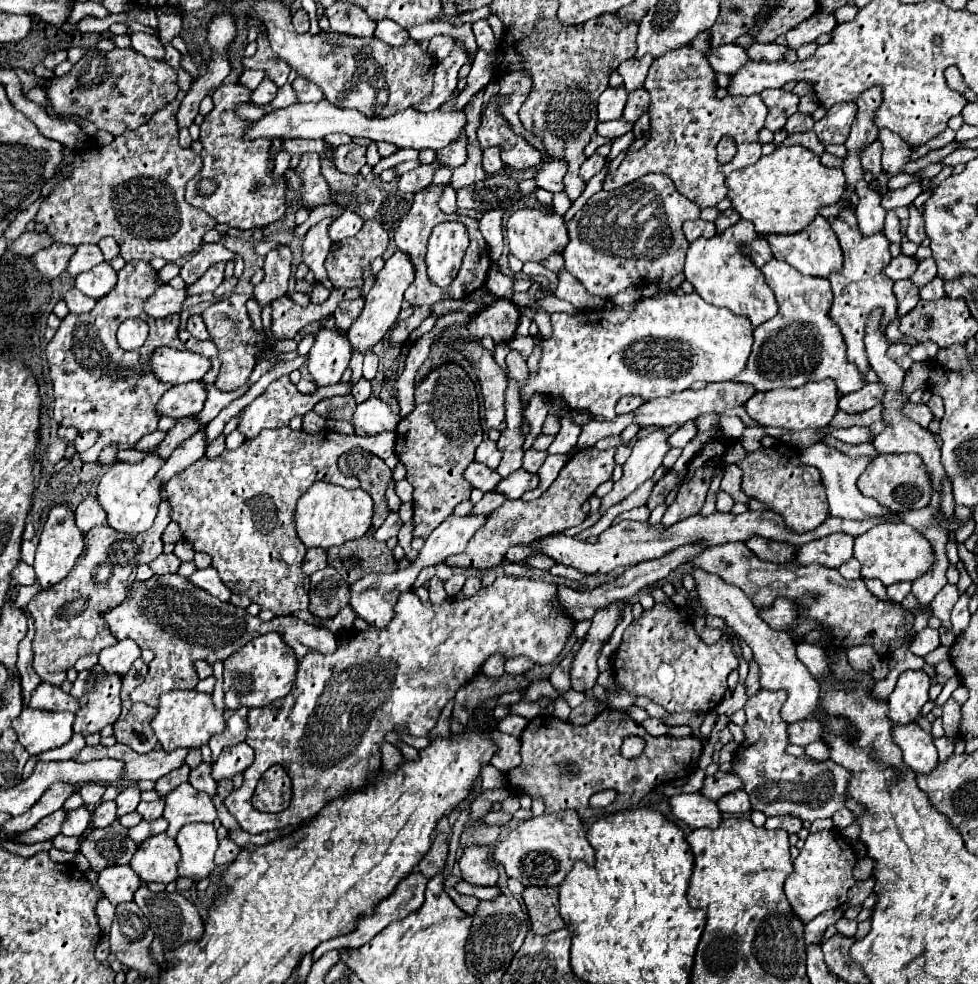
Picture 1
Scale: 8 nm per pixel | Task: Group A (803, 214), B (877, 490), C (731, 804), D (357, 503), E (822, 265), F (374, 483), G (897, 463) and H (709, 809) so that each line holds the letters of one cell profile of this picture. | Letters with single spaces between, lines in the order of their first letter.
A
B G
C
D
E
F
H

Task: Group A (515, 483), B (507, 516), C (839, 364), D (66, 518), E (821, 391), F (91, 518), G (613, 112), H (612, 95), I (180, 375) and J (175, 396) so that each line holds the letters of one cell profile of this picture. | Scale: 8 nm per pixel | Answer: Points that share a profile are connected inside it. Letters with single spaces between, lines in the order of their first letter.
A
B
C
D
E
F
G H
I
J

